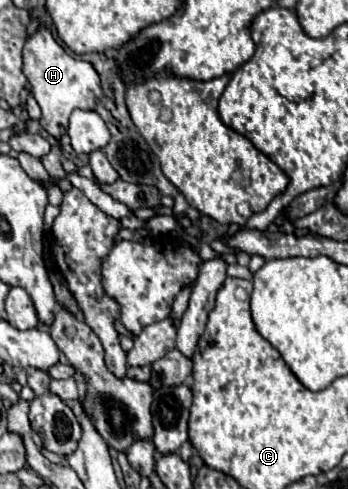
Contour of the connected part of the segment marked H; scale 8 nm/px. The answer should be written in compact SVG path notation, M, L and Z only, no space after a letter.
M48 28L38 30L32 38L26 40L22 72L32 86L32 94L36 98L38 106L42 108L40 124L54 138L58 138L60 134L66 132L68 116L74 108L94 110L98 100L102 98L100 78L98 78L96 70L92 68L92 64L70 58L70 54L64 48L60 48L60 44L54 40L54 36Z

